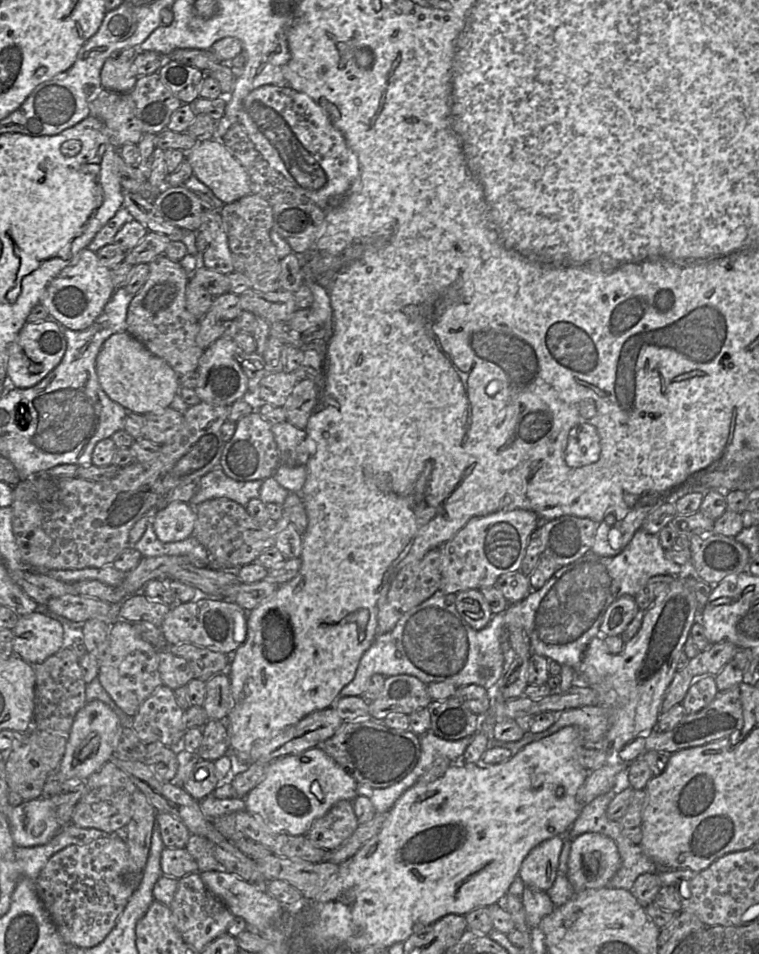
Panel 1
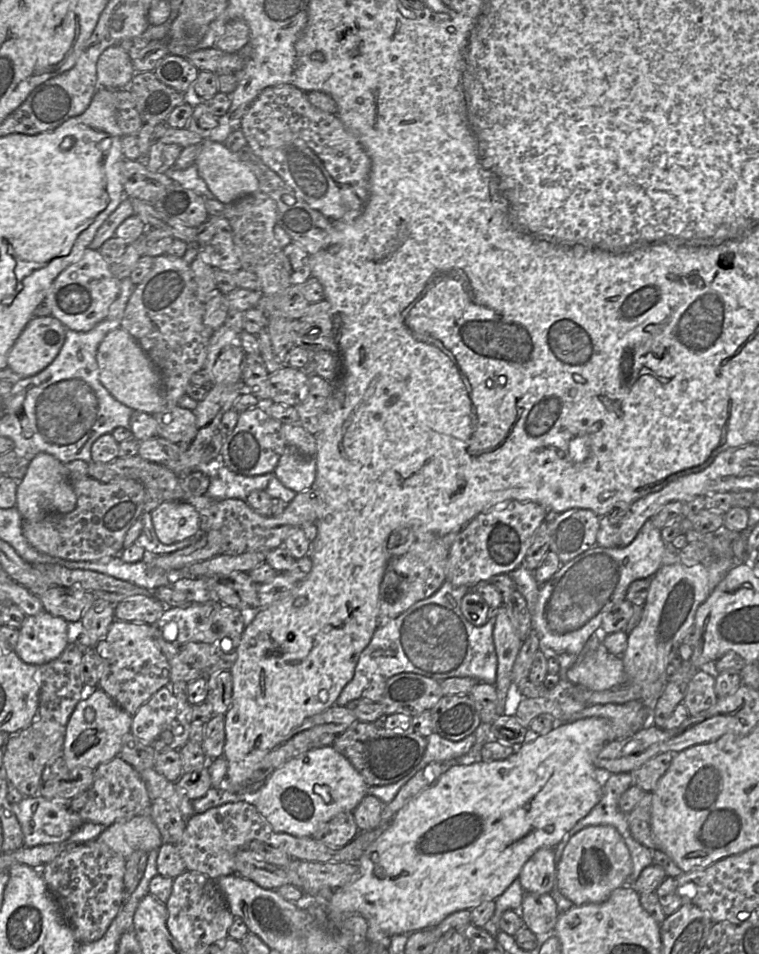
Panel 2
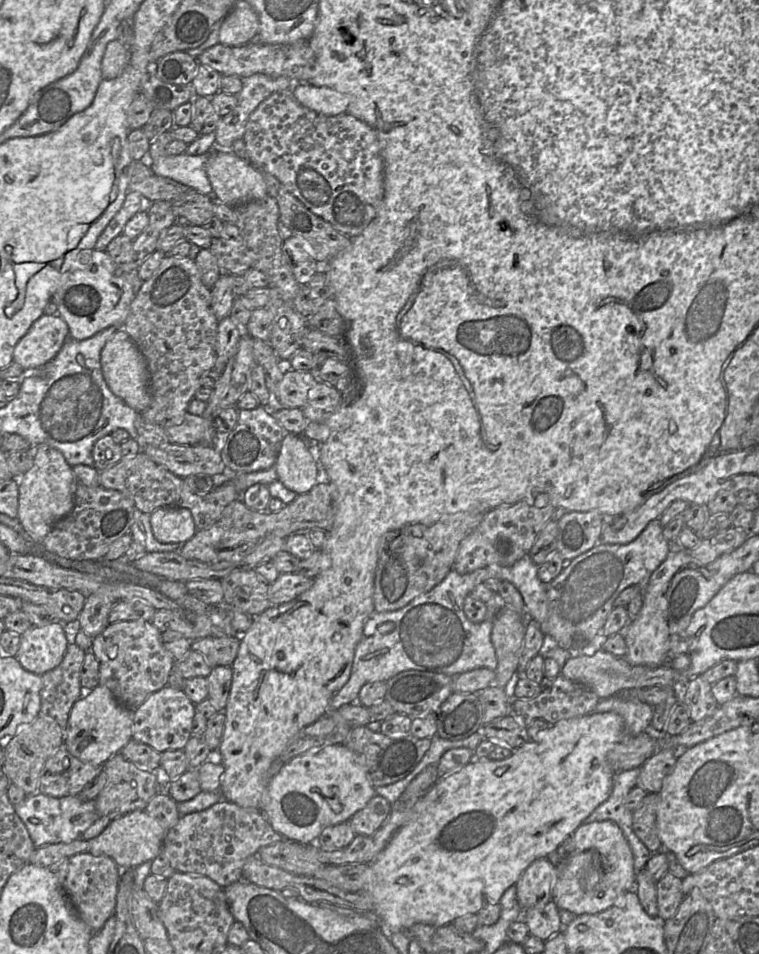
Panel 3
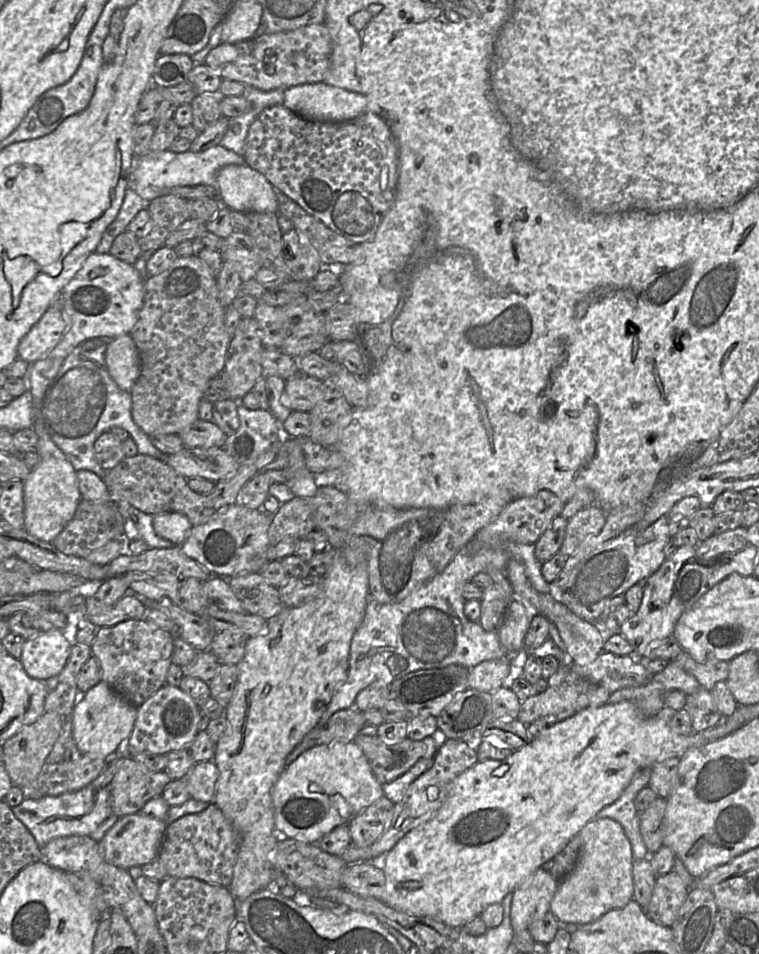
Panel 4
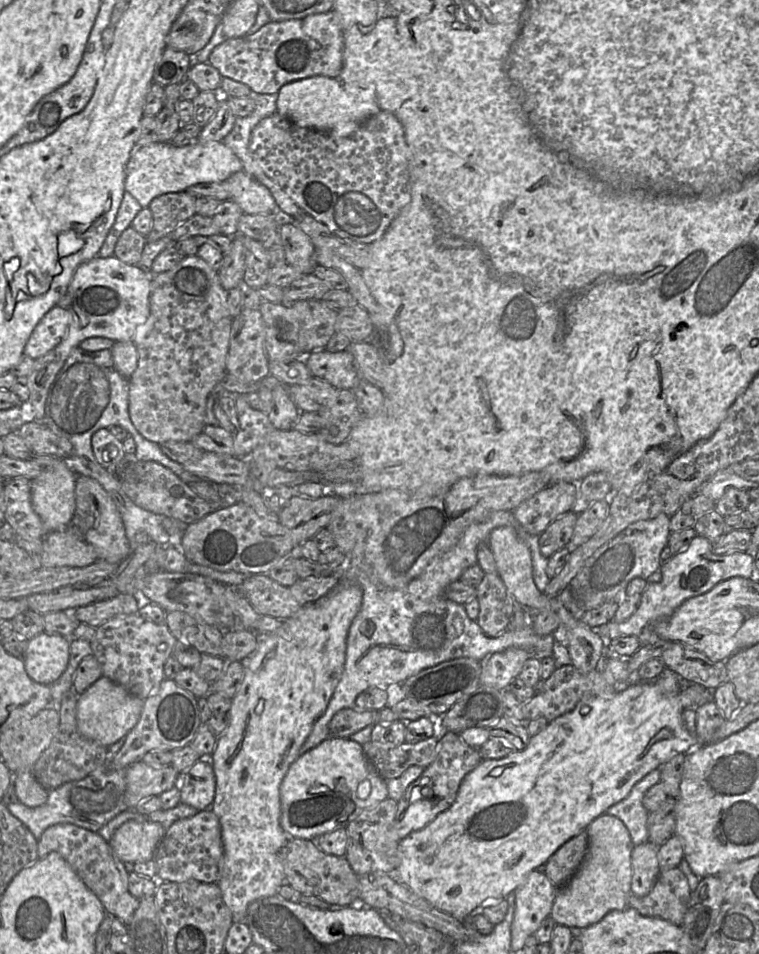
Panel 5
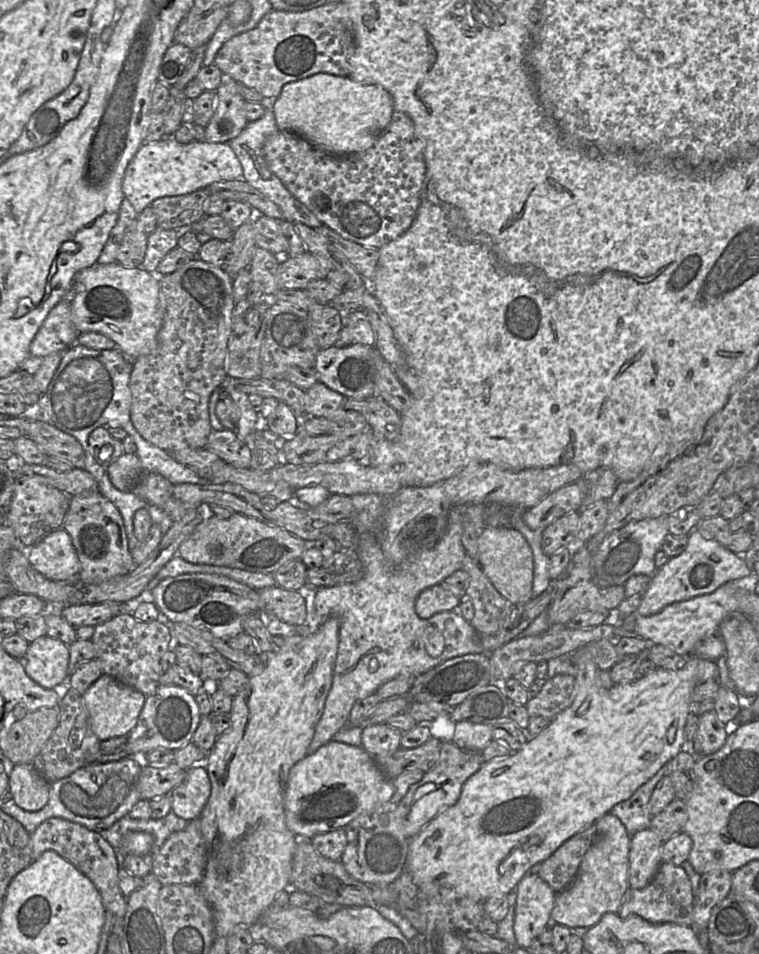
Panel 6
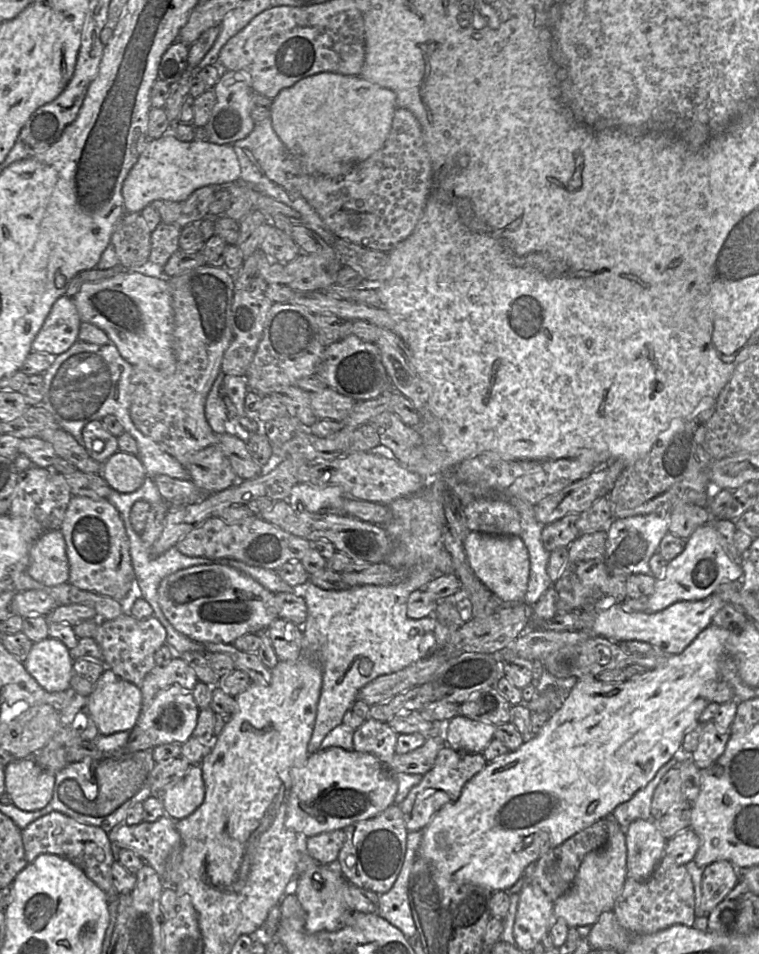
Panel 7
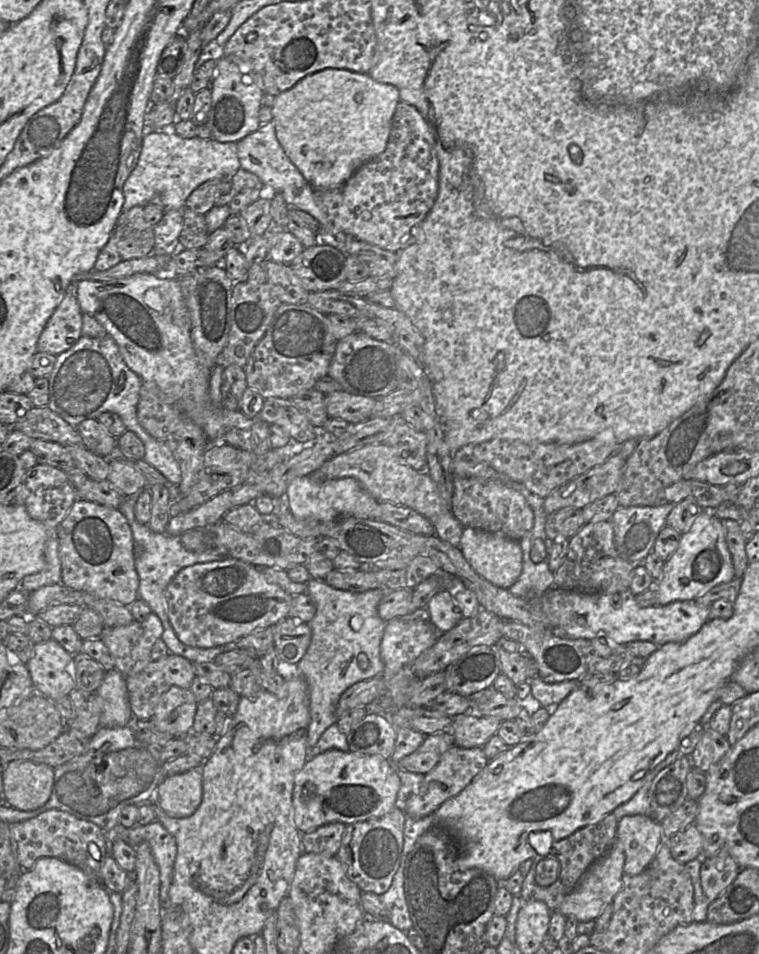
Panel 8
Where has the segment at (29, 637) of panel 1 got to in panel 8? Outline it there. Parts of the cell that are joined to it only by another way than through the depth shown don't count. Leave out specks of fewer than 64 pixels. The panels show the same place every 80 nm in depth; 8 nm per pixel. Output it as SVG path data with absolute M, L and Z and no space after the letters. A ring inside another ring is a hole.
M56 640L36 643L31 659L26 663L35 691L56 701L68 696L76 688L76 669L74 655L67 652Z

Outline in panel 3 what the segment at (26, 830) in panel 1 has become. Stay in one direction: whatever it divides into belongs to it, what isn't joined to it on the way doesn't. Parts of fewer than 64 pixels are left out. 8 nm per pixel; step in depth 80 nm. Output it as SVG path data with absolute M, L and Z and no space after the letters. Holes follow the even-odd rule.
M37 792L14 806L16 814L25 824L36 848L58 843L69 843L100 818L94 800L83 801L78 796L52 797Z

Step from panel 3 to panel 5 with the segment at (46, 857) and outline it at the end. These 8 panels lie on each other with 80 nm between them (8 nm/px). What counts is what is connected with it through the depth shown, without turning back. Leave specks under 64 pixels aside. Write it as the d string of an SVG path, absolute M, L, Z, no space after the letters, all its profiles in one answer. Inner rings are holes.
M129 820L114 832L109 845L123 863L144 863L154 859L165 832L158 822Z

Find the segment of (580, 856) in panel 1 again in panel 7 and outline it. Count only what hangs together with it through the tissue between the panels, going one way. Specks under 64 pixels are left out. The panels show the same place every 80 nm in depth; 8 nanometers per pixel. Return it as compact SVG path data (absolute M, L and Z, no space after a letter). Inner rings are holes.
M612 816L606 817L608 840L599 849L585 855L570 890L554 902L554 918L563 919L569 927L593 926L605 911L613 911L627 878L626 836Z

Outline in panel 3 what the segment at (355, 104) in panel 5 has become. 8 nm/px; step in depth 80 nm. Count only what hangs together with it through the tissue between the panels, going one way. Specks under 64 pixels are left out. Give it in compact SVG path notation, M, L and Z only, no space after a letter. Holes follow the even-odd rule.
M297 83L292 88L294 98L304 107L325 116L347 112L349 97L327 86Z

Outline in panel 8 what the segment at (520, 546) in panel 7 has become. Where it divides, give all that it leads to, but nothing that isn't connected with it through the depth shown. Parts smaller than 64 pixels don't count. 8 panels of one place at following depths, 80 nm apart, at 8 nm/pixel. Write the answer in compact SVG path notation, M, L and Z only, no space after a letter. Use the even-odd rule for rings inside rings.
M465 527L459 547L471 567L491 584L509 589L519 578L523 568L523 552L519 541L503 533L492 533Z

